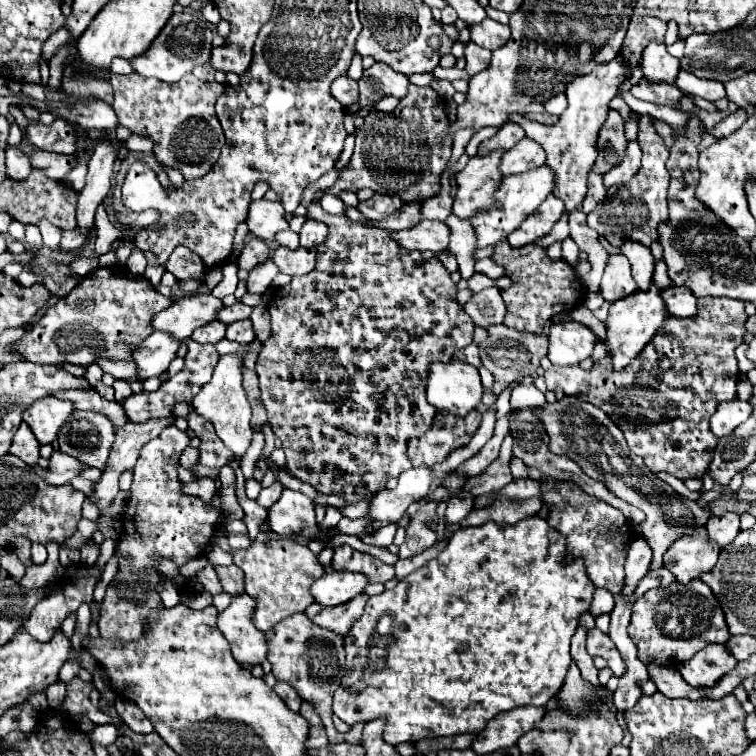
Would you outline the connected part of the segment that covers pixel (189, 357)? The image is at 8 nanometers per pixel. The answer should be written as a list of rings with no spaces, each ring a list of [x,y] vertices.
[[[191,341],[187,347],[189,347],[189,351],[185,355],[185,367],[183,367],[183,371],[179,371],[171,379],[163,381],[161,387],[157,391],[153,391],[153,393],[141,391],[141,393],[133,393],[133,395],[129,395],[127,399],[121,401],[127,417],[131,417],[133,423],[147,423],[149,419],[173,417],[175,403],[179,403],[179,401],[181,403],[191,403],[191,397],[195,397],[195,393],[199,393],[199,389],[207,381],[211,381],[211,375],[213,375],[213,369],[215,369],[215,361],[219,361],[219,353],[217,353],[215,345],[211,345],[211,343],[201,345],[201,343]]]

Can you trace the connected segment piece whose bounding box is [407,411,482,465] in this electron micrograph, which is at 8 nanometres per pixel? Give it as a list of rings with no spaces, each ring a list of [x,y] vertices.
[[[479,411],[469,413],[467,417],[451,417],[451,413],[437,413],[431,429],[423,437],[409,441],[407,455],[411,457],[411,463],[443,463],[451,451],[468,443],[481,420],[482,414]]]

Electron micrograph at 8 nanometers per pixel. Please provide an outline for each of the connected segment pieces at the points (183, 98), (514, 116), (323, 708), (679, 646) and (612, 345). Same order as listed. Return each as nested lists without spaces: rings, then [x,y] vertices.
[[[131,73],[111,75],[111,85],[115,91],[113,109],[119,125],[127,127],[135,135],[149,137],[155,143],[153,153],[159,163],[179,169],[187,181],[201,179],[209,173],[221,155],[221,147],[225,145],[223,129],[215,115],[215,103],[225,93],[223,83],[205,83],[193,73],[187,73],[181,81],[167,85],[163,81]]]
[[[617,55],[609,63],[595,65],[595,69],[591,73],[577,75],[567,85],[567,91],[565,91],[565,95],[569,99],[569,107],[563,111],[563,115],[559,117],[559,121],[555,125],[541,125],[535,121],[527,121],[519,113],[512,113],[509,116],[509,121],[519,123],[525,129],[527,137],[531,137],[539,145],[543,145],[543,149],[547,151],[547,165],[551,165],[551,169],[555,169],[555,173],[557,173],[557,179],[555,179],[557,183],[555,183],[553,193],[565,203],[567,211],[575,211],[587,193],[587,173],[591,171],[591,167],[597,159],[597,149],[595,149],[597,131],[605,121],[609,101],[617,95],[621,81],[627,79],[629,73],[631,73],[629,63],[623,59],[623,55]]]
[[[291,615],[283,619],[271,633],[265,633],[271,649],[269,649],[269,663],[273,665],[273,675],[279,681],[285,681],[297,689],[297,693],[305,699],[311,701],[327,729],[327,737],[331,743],[343,741],[343,735],[335,729],[331,717],[331,703],[333,695],[339,689],[341,677],[345,675],[345,643],[343,637],[335,631],[329,631],[317,623],[313,623],[307,615]]]
[[[701,579],[691,581],[691,585],[675,581],[669,587],[649,589],[635,601],[633,617],[627,631],[631,641],[639,649],[637,657],[645,665],[655,663],[663,667],[679,665],[691,659],[707,643],[725,643],[729,639],[721,605],[715,599],[713,591]]]
[[[651,283],[649,291],[635,291],[619,301],[615,301],[609,309],[609,317],[605,321],[607,327],[607,349],[613,357],[613,365],[615,369],[621,369],[623,365],[627,365],[627,361],[631,361],[633,357],[637,357],[643,351],[643,345],[647,345],[651,341],[651,337],[659,331],[659,327],[665,323],[665,319],[669,317],[667,305],[661,297],[661,289]]]

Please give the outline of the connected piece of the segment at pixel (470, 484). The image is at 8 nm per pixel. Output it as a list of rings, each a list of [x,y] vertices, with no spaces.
[[[504,438],[499,457],[486,469],[485,473],[472,477],[464,484],[461,491],[470,492],[475,498],[486,495],[491,491],[500,490],[513,481],[510,471],[513,438]]]

